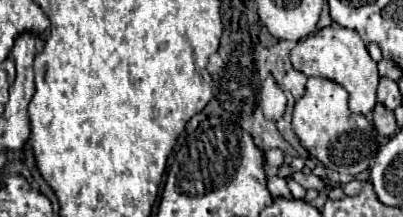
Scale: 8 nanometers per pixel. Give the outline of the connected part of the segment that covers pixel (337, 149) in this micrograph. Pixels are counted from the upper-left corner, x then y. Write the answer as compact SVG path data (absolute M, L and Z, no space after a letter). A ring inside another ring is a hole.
M310 77L306 83L306 93L302 99L296 101L294 119L292 119L294 133L300 137L306 151L316 157L322 165L338 171L358 175L366 171L380 147L378 133L364 115L356 115L348 107L348 93L338 83L322 77Z

